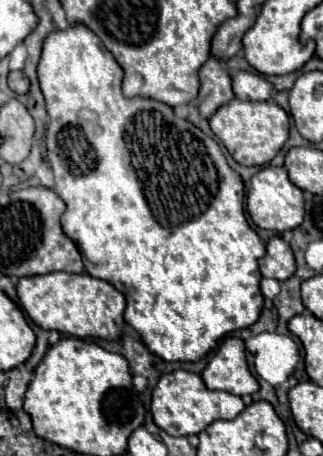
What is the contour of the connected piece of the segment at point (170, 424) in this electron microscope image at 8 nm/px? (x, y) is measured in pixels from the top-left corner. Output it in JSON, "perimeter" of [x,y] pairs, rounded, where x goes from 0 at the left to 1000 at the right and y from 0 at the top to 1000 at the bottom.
{"perimeter":[[[551,809],[551,814],[533,814],[533,818],[495,827],[489,844],[471,857],[471,888],[464,888],[477,928],[533,958],[613,954],[656,923],[724,919],[737,906],[755,901],[755,893],[762,888],[755,888],[749,871],[700,862],[700,857],[656,857],[656,853],[632,849],[632,836],[613,818],[588,818],[570,809]]]}

